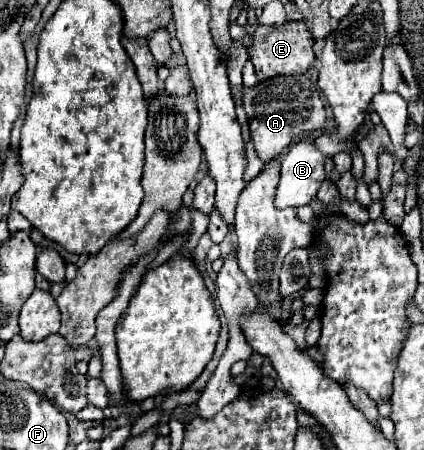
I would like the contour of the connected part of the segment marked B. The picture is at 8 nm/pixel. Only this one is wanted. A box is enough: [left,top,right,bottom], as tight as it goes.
[276,137,328,209]

